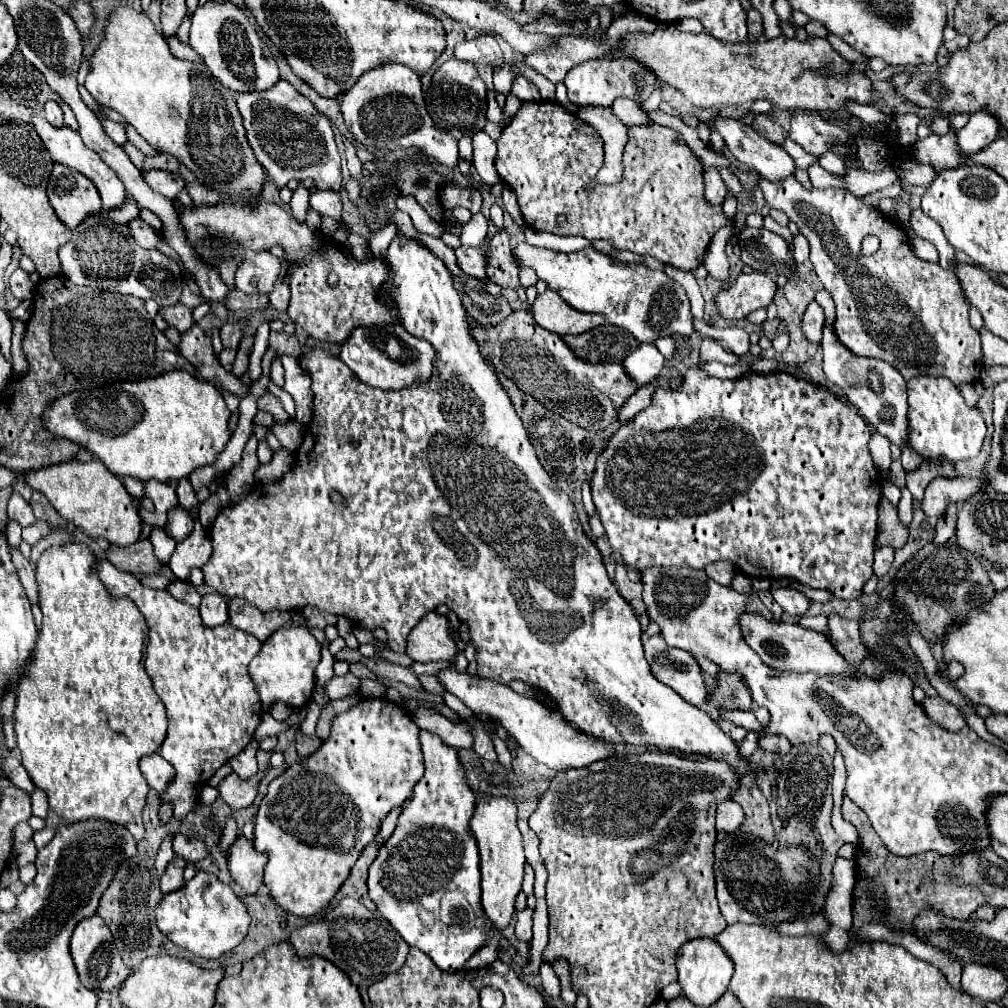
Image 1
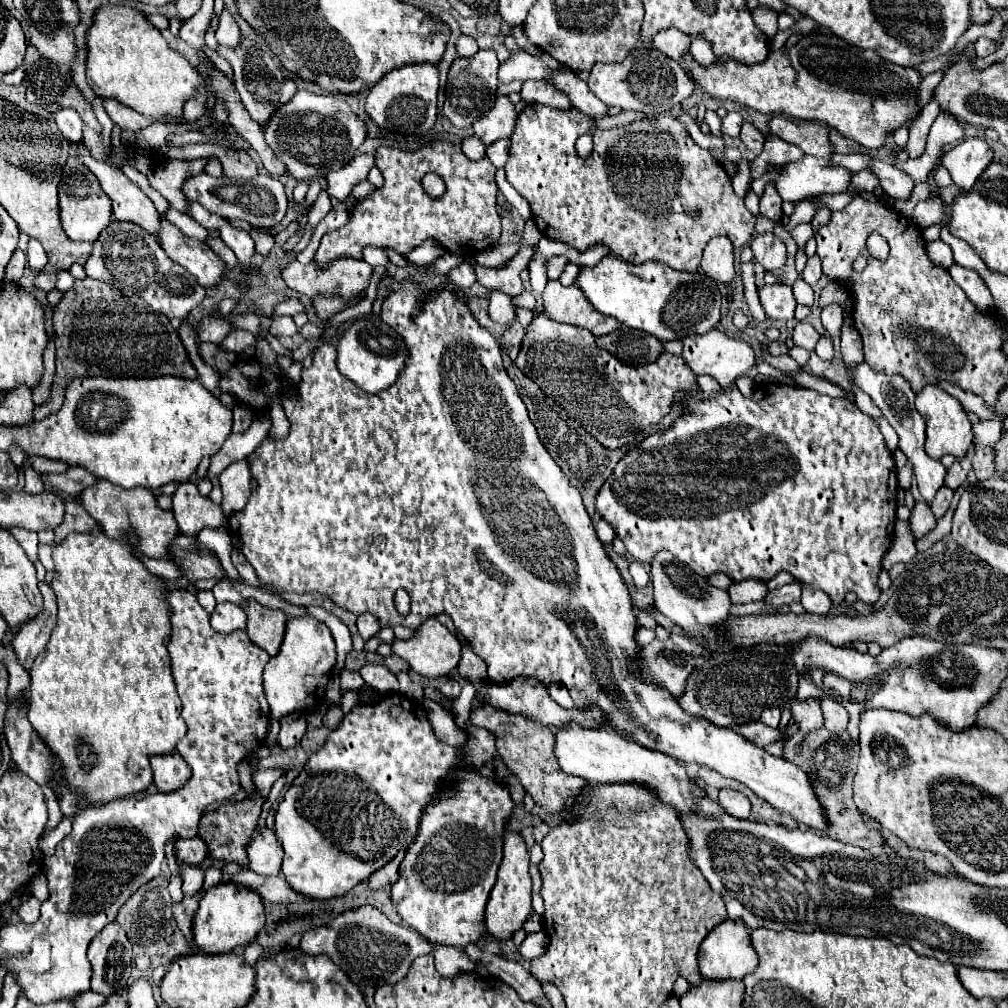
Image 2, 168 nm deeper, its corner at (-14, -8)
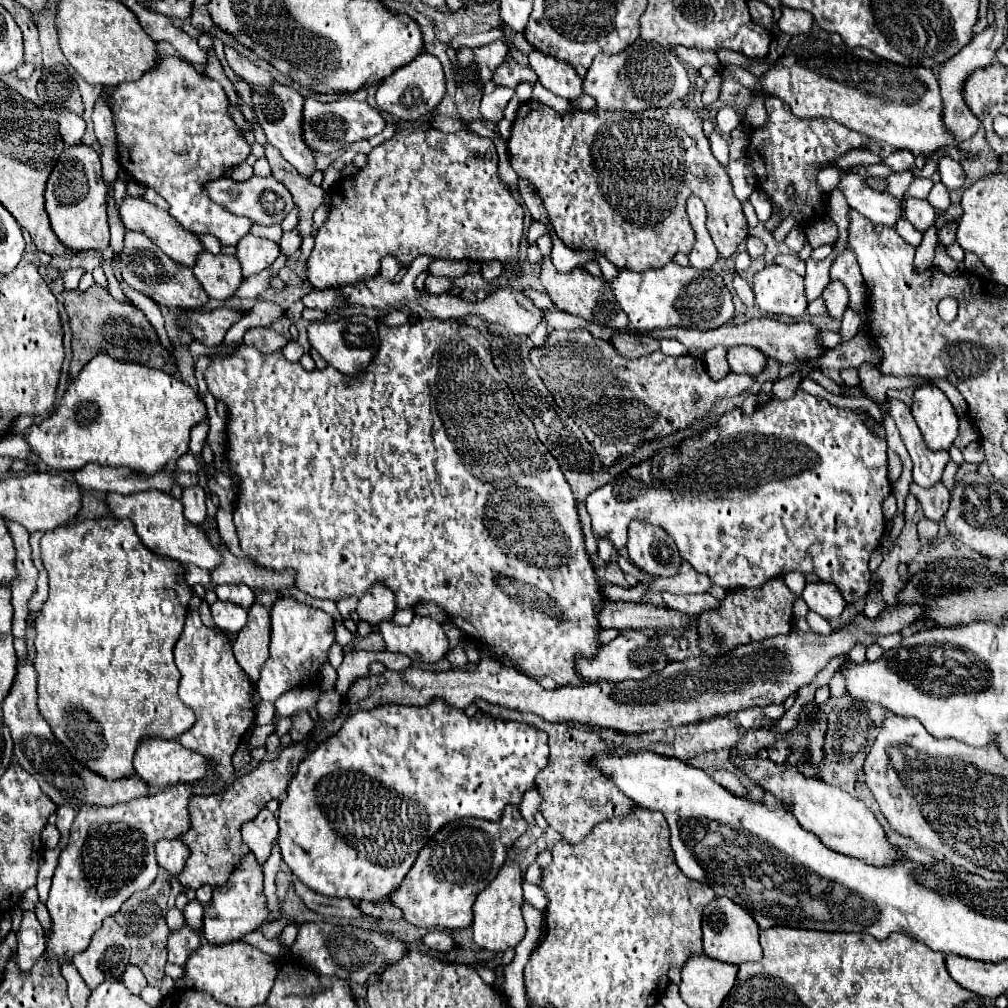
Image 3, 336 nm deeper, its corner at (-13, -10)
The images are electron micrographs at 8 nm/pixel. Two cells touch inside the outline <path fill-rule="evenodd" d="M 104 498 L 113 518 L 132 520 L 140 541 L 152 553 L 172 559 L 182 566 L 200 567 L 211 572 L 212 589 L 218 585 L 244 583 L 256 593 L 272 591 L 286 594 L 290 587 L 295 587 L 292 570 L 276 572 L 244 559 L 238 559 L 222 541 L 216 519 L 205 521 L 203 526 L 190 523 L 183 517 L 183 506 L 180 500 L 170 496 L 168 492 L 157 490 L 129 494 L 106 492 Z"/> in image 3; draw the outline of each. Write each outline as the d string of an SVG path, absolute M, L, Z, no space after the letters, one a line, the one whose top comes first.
M157 490L129 494L106 492L104 498L113 518L132 520L140 541L152 553L172 559L182 566L200 567L209 572L220 565L222 557L210 546L203 526L194 525L186 520L183 517L182 503L168 492Z
M212 519L203 523L204 533L210 546L216 549L222 557L220 565L211 571L212 589L218 585L244 583L256 593L272 591L286 594L290 587L295 587L292 570L276 572L244 559L238 559L236 555L233 555L225 546L225 542L222 541L220 533L218 533L216 521L216 519Z

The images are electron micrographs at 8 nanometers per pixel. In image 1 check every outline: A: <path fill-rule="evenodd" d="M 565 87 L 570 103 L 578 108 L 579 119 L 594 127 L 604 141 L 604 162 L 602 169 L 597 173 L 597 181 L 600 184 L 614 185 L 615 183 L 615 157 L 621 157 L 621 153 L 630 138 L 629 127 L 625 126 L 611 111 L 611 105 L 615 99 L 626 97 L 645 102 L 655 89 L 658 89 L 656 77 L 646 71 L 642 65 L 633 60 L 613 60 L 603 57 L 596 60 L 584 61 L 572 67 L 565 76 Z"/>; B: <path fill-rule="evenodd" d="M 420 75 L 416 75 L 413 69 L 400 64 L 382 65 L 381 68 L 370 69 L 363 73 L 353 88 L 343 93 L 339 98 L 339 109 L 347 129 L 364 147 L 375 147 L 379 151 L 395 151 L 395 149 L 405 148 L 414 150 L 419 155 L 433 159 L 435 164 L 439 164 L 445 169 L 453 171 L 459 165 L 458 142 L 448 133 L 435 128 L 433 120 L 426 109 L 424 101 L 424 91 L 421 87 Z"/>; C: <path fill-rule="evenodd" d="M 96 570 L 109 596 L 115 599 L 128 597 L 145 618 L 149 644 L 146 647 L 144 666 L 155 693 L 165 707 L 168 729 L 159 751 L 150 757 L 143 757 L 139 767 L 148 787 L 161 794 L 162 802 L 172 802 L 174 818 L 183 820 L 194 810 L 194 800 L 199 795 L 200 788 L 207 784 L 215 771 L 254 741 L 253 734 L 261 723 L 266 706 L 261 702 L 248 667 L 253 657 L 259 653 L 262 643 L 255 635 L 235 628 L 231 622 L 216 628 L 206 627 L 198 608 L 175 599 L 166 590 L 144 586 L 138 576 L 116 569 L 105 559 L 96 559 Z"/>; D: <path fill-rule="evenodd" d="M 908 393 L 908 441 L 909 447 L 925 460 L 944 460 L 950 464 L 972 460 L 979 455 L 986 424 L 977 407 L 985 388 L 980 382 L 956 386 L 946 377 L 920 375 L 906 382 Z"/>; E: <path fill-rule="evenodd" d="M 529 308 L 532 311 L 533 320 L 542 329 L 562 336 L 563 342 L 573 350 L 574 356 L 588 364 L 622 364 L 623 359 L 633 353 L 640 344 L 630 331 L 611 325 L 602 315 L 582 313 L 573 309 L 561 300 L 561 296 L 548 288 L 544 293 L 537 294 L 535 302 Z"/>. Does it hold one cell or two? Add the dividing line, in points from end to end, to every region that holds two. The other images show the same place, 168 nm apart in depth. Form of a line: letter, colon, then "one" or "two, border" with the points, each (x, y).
A: two, border (578, 108), (593, 106), (610, 108)
B: one
C: two, border (157, 752), (175, 770), (172, 781), (161, 794)
D: two, border (958, 386), (962, 398), (968, 404), (976, 407)
E: two, border (605, 321), (579, 334), (567, 333), (562, 336)

